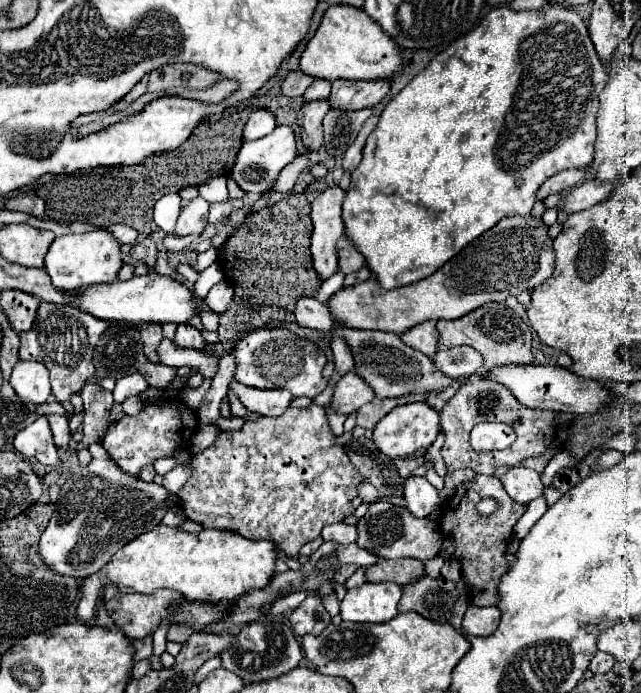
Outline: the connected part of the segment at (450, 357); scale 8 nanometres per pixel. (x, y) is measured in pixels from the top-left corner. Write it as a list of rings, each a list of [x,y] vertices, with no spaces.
[[[453,347],[435,353],[435,363],[439,369],[451,377],[469,377],[483,365],[483,355],[473,347]]]

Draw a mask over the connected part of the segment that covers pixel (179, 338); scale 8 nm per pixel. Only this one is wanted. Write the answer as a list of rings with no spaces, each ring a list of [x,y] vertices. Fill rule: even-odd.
[[[187,323],[177,325],[175,343],[179,343],[179,347],[191,347],[191,349],[203,349],[207,345],[203,335],[201,335],[201,329],[187,325]]]

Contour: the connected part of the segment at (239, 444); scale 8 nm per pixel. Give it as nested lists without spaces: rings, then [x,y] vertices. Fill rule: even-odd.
[[[317,405],[289,409],[279,417],[245,421],[243,429],[237,433],[221,431],[209,449],[193,457],[193,475],[179,491],[187,519],[213,529],[237,531],[249,539],[269,539],[283,549],[287,557],[297,557],[301,545],[319,537],[325,525],[343,521],[345,515],[353,513],[349,501],[357,497],[355,487],[363,481],[351,467],[343,447],[333,443],[333,437],[327,413]]]

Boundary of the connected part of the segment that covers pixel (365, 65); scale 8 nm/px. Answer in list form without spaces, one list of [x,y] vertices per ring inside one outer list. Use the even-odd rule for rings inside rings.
[[[329,5],[325,11],[319,29],[305,45],[305,51],[299,57],[299,71],[335,81],[335,79],[381,79],[391,77],[401,69],[399,47],[393,39],[377,27],[377,23],[367,17],[361,9],[351,5]]]

